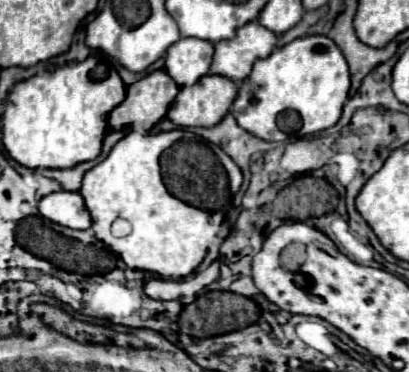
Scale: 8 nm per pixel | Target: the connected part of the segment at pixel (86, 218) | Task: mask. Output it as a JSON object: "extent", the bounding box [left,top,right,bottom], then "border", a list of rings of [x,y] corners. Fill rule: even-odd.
{"extent":[40,192,90,230],"border":[[[54,192],[40,200],[40,214],[50,222],[56,222],[64,228],[86,230],[90,228],[90,212],[86,212],[84,200],[78,192]]]}

